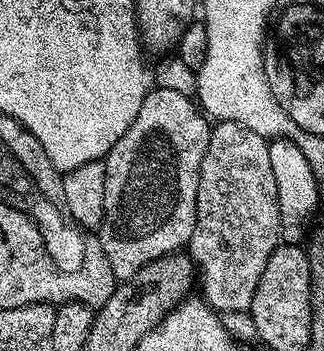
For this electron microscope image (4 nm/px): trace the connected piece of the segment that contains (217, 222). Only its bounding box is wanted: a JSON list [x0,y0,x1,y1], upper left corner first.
[186,121,282,314]

